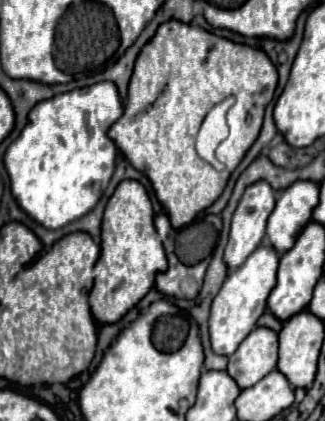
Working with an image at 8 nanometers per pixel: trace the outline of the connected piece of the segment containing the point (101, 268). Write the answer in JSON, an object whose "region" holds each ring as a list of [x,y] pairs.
{"region":[[[136,180],[120,182],[102,218],[100,258],[94,268],[94,288],[90,292],[92,316],[100,324],[118,322],[148,294],[156,274],[164,272],[166,266],[166,254],[154,228],[154,212],[144,186]]]}

